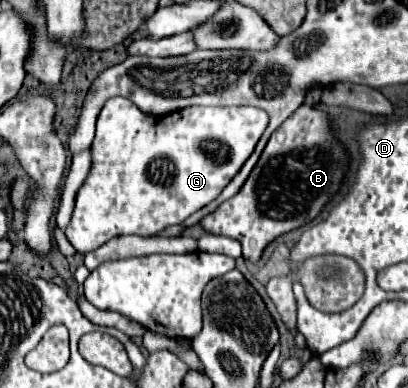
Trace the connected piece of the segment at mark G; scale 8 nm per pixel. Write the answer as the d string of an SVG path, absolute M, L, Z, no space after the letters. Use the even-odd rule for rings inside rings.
M112 97L110 101L106 101L106 105L102 107L98 121L96 121L96 137L92 141L92 167L88 177L84 179L82 187L76 193L76 205L74 205L74 213L72 219L66 227L66 237L72 243L78 253L85 254L100 247L102 243L106 243L106 237L118 237L118 235L154 235L162 229L166 229L168 225L176 225L180 221L184 221L188 215L192 215L194 211L198 211L202 205L210 203L212 199L216 199L220 195L220 191L230 183L230 179L240 171L240 167L244 165L244 161L252 155L258 139L262 137L264 129L268 125L268 113L258 109L258 107L186 107L180 111L174 111L170 115L164 117L156 117L156 115L146 115L142 113L130 99L126 97Z

